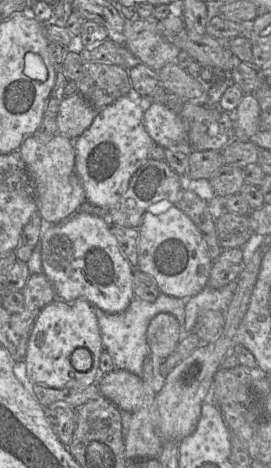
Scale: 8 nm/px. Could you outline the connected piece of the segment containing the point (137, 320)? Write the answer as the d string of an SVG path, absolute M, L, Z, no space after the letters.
M160 293L154 302L147 302L134 296L129 306L119 313L107 313L94 307L102 337L103 350L112 357L116 369L126 370L141 377L143 363L149 356L147 344L147 329L151 320L159 313L166 312L176 317L180 325L180 340L188 334L184 332L185 305L181 298Z

